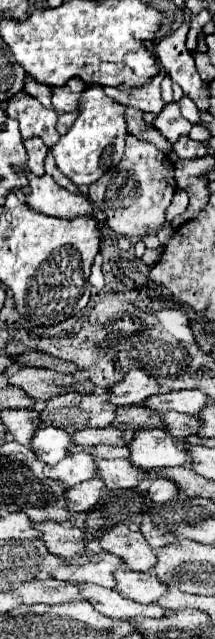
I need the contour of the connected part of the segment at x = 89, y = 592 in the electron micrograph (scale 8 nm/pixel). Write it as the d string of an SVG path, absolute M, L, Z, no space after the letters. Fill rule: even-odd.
M80 585L82 599L90 601L102 615L112 619L134 619L134 617L154 617L160 619L168 615L170 611L160 605L142 605L132 603L132 599L124 599L124 595L118 595L116 589L104 589L98 585Z

